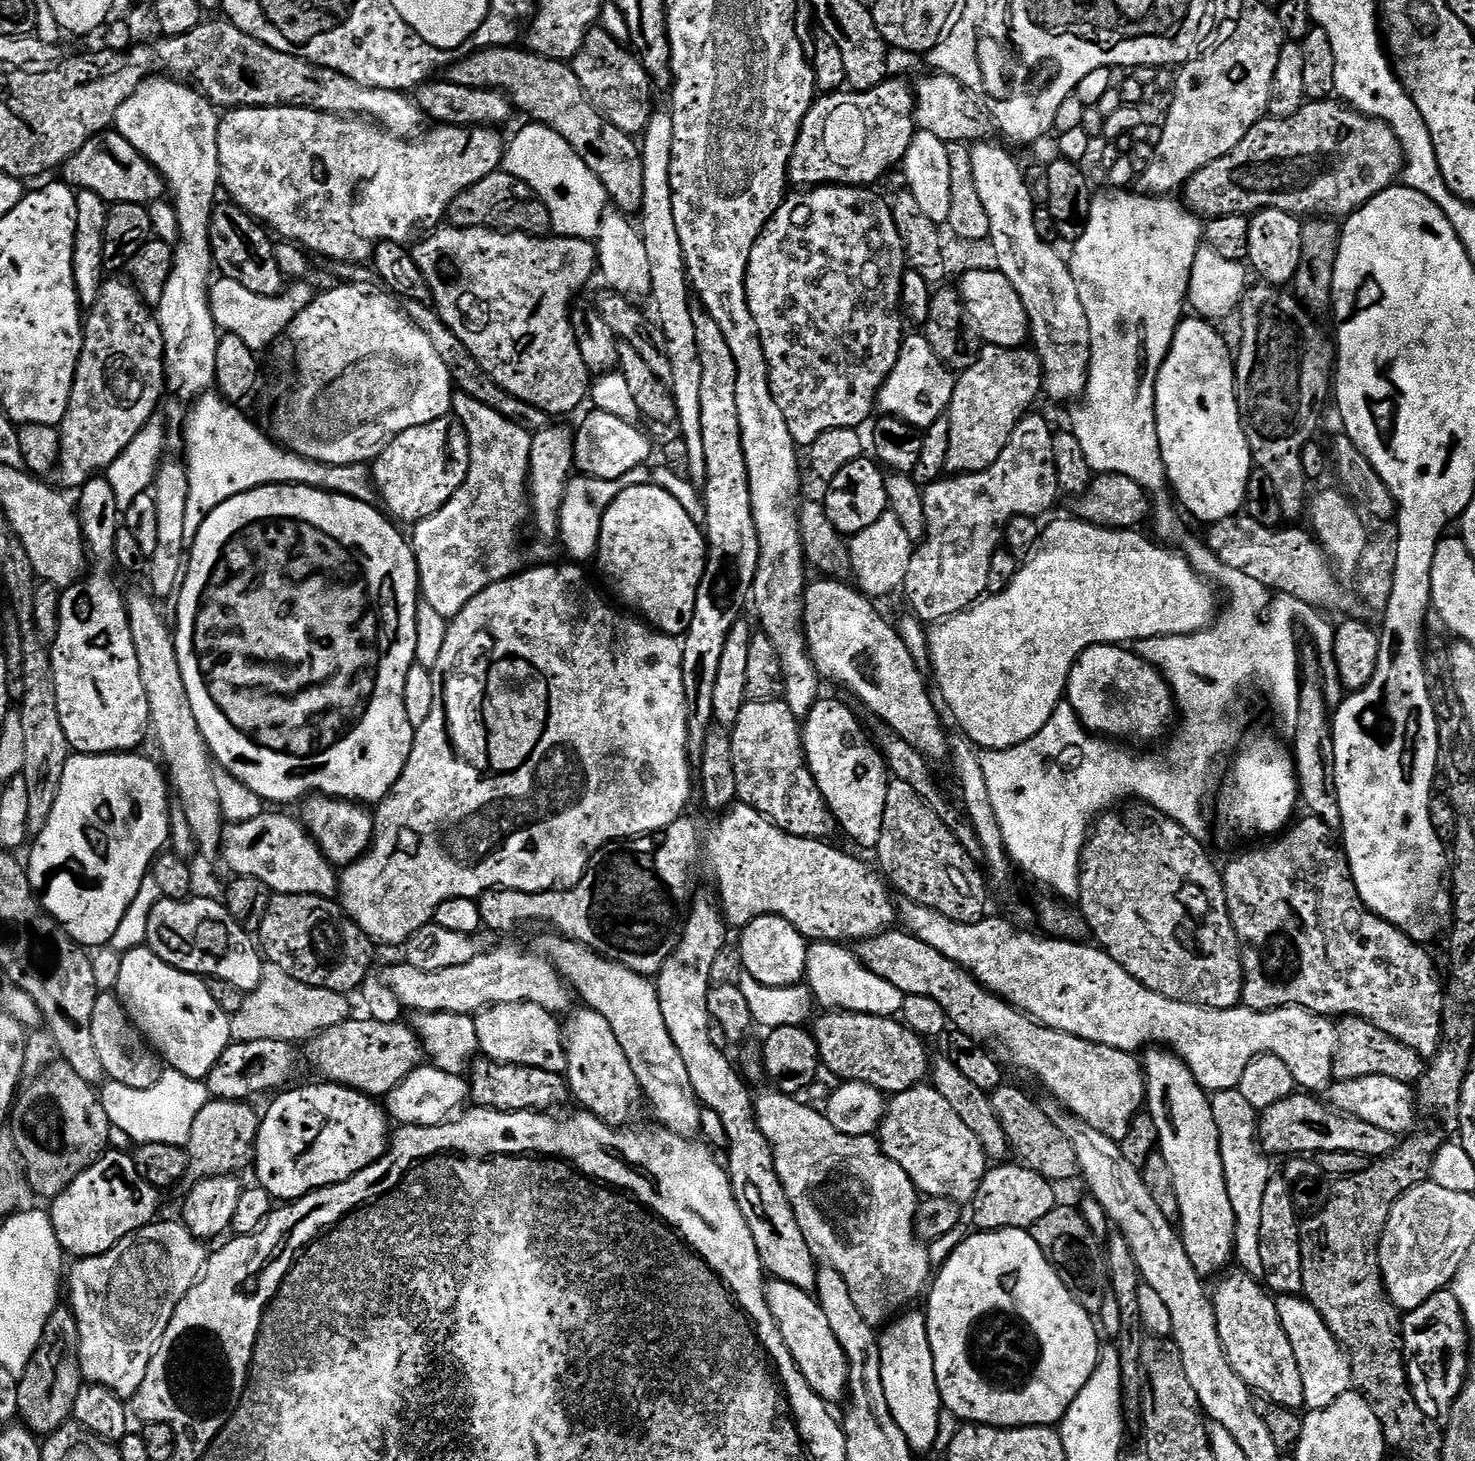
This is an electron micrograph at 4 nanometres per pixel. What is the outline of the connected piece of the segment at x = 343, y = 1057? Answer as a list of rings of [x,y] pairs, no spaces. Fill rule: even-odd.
[[[350,1018],[307,1041],[308,1060],[321,1072],[325,1081],[353,1088],[373,1098],[387,1097],[398,1082],[425,1059],[419,1036],[407,1023],[387,1024],[367,1018]]]

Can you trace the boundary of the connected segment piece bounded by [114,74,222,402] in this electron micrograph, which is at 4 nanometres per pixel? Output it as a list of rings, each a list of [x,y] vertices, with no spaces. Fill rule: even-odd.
[[[153,74],[143,80],[118,106],[118,114],[114,121],[114,130],[134,146],[160,172],[164,178],[170,203],[176,210],[180,239],[175,245],[173,266],[170,276],[166,278],[162,300],[155,309],[154,315],[162,330],[164,343],[164,370],[166,388],[169,393],[195,401],[215,385],[215,362],[221,333],[212,318],[212,301],[210,299],[210,281],[214,276],[212,259],[212,243],[210,242],[210,226],[212,210],[218,203],[216,191],[221,191],[220,163],[218,162],[218,126],[221,113],[216,105],[211,104],[195,88],[171,79],[163,74]]]

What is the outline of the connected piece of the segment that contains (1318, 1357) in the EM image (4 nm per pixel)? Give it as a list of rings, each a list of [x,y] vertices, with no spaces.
[[[1281,1295],[1276,1300],[1278,1318],[1290,1346],[1294,1346],[1294,1358],[1298,1358],[1298,1370],[1302,1370],[1302,1390],[1304,1391],[1304,1408],[1315,1410],[1330,1406],[1342,1394],[1352,1388],[1352,1371],[1339,1342],[1330,1334],[1322,1314],[1303,1295]]]

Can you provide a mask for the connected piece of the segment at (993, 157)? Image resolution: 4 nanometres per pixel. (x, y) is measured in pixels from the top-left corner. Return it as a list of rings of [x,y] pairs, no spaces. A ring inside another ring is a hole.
[[[976,142],[971,145],[972,169],[974,170],[974,186],[978,186],[978,198],[982,198],[982,206],[986,206],[986,214],[990,218],[990,234],[988,240],[992,244],[992,252],[996,255],[995,267],[1006,278],[1010,278],[1010,286],[1014,286],[1018,298],[1028,319],[1028,335],[1031,347],[1040,358],[1044,368],[1042,392],[1052,400],[1072,400],[1076,402],[1084,395],[1084,387],[1088,385],[1088,323],[1082,310],[1081,299],[1078,298],[1078,286],[1074,286],[1072,271],[1068,269],[1068,260],[1060,257],[1051,247],[1049,241],[1043,240],[1034,230],[1034,214],[1037,205],[1032,203],[1030,190],[1026,190],[1024,168],[1006,149],[1005,145]]]

